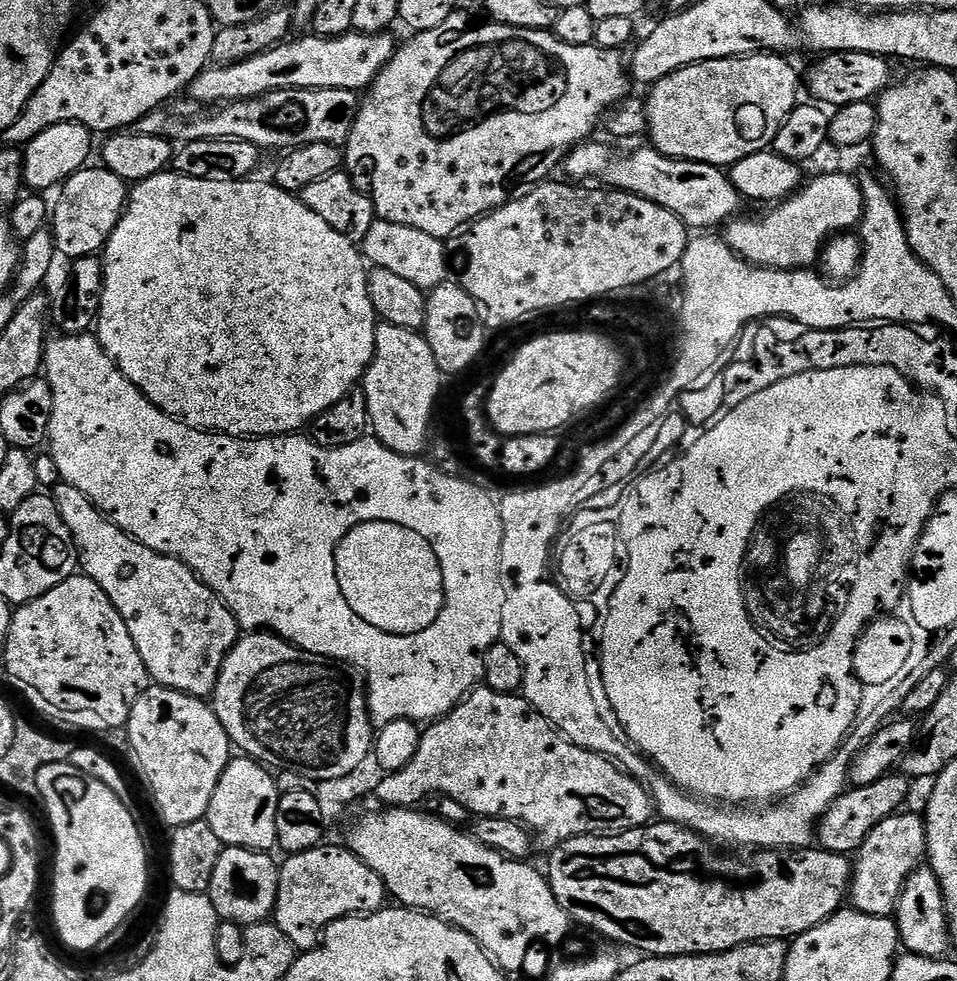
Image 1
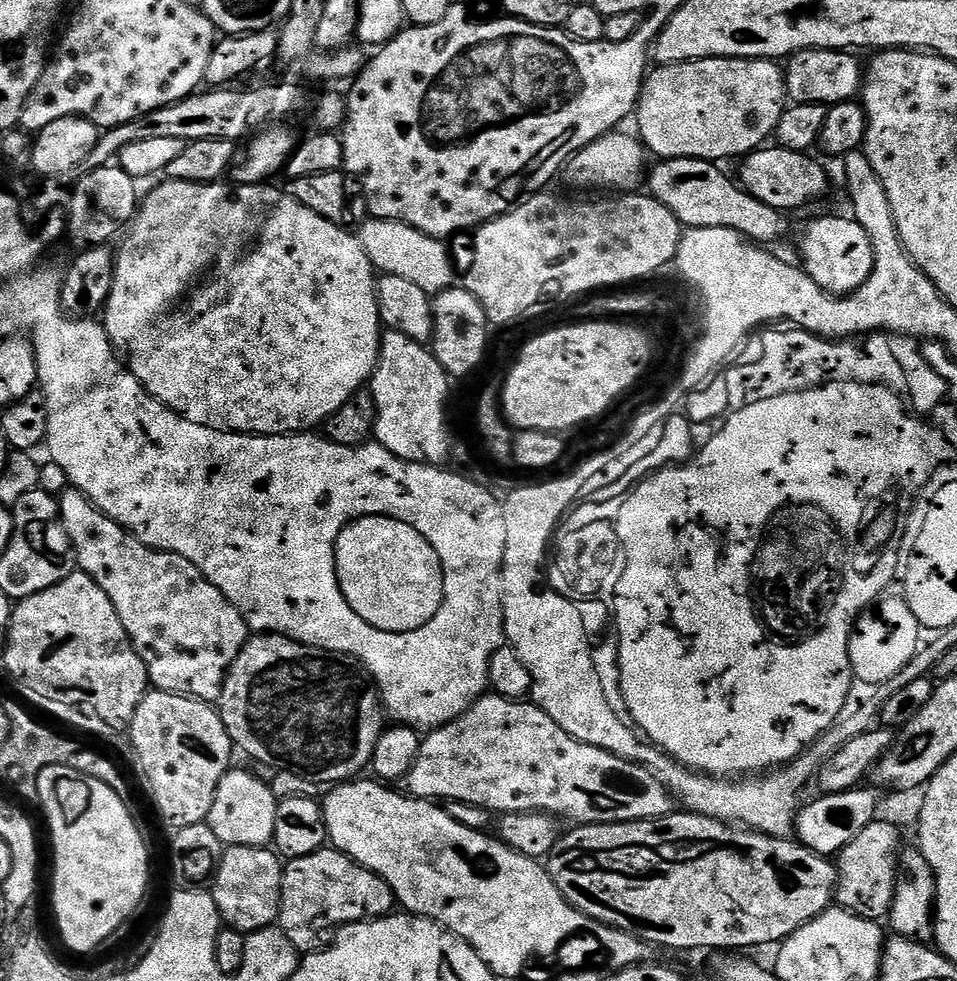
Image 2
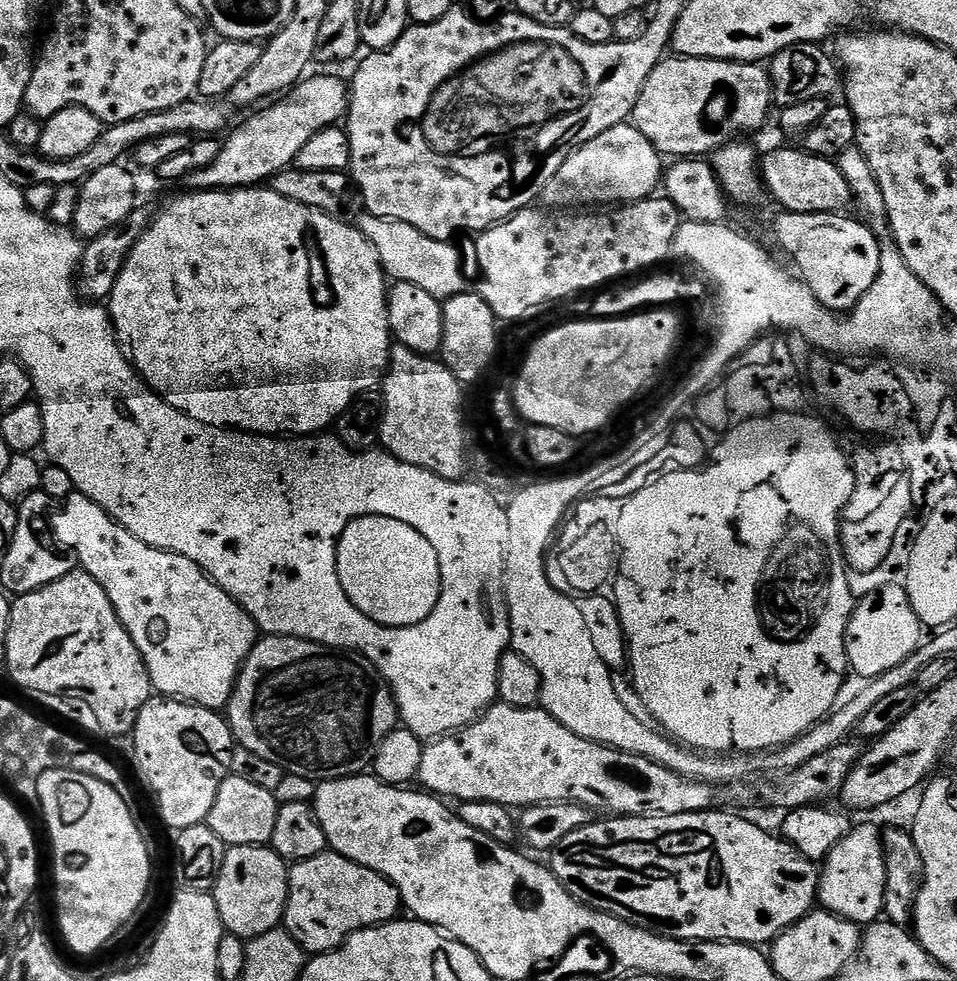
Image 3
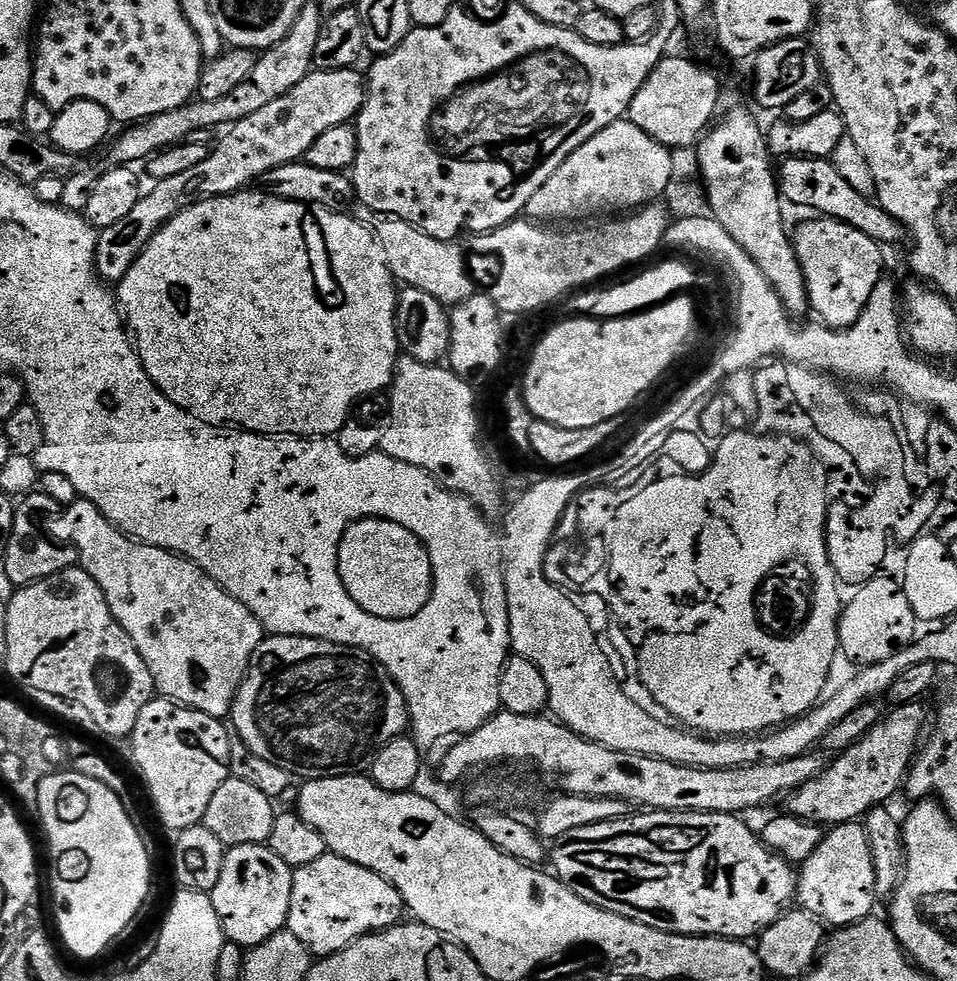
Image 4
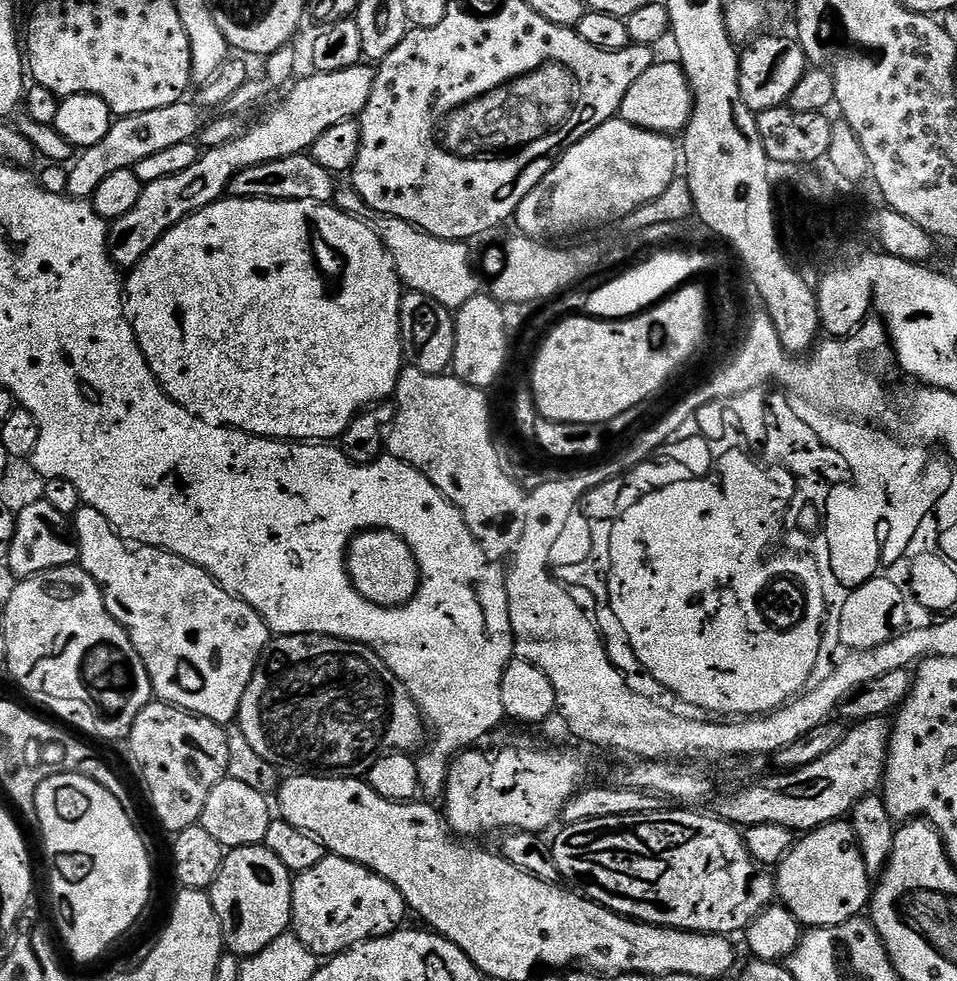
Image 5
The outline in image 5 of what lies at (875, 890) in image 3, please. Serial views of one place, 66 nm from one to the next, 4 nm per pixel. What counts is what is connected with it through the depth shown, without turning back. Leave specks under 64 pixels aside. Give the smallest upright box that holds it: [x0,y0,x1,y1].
[774,819,874,929]

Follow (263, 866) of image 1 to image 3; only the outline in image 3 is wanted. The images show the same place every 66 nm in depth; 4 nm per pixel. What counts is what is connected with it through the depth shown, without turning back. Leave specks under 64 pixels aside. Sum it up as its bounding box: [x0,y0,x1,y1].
[214,844,289,942]

